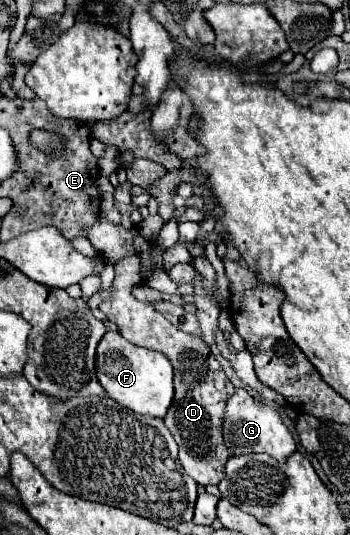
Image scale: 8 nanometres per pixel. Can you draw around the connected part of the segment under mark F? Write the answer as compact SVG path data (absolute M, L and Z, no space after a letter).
M107 331L97 347L97 379L111 399L127 409L163 419L173 401L173 365L171 361L153 349L137 347L129 343L119 331Z

